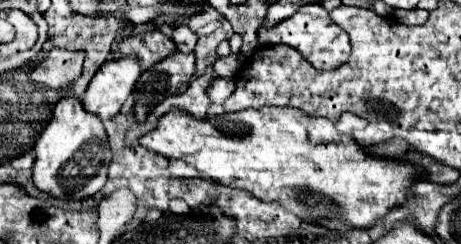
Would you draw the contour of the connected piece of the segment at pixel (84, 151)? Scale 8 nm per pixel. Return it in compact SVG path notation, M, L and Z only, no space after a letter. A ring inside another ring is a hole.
M63 97L53 109L53 117L39 141L35 143L35 165L33 181L41 191L55 197L81 199L95 195L107 179L107 169L111 163L109 137L101 119L95 113L85 113L79 97Z

